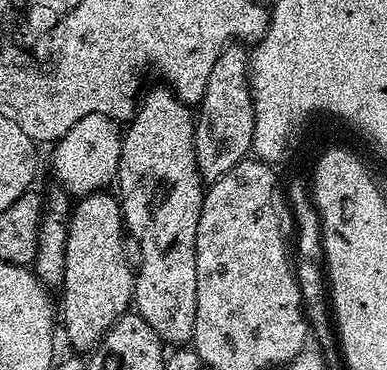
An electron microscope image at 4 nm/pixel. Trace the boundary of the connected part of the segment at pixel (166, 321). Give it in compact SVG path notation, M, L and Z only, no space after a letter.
M158 84L155 90L148 90L125 127L116 179L125 229L129 237L139 242L143 256L143 262L136 269L132 306L163 343L186 344L193 339L196 324L196 224L200 224L204 193L193 148L195 115L191 107L175 98L173 90L165 85Z

